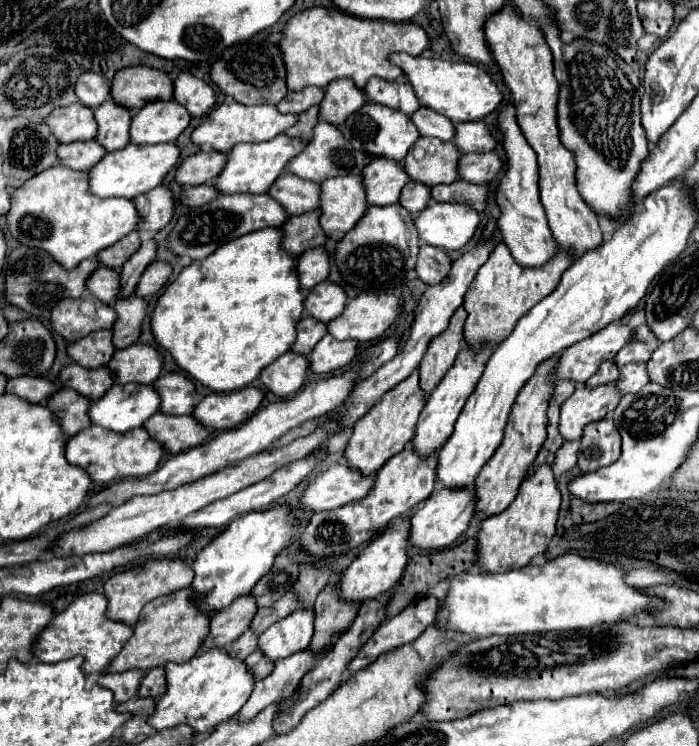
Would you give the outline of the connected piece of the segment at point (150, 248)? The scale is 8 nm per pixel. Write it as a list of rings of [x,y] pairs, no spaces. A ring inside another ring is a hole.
[[[152,240],[142,242],[140,250],[134,256],[130,256],[130,260],[120,270],[120,296],[118,298],[126,298],[136,290],[140,274],[154,260],[154,256],[156,256],[156,244]]]

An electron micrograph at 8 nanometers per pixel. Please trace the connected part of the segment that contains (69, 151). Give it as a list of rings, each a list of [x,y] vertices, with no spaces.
[[[94,140],[60,144],[60,148],[56,150],[58,162],[62,166],[68,166],[72,170],[84,170],[84,172],[90,170],[104,154],[106,150],[100,144],[94,144]]]

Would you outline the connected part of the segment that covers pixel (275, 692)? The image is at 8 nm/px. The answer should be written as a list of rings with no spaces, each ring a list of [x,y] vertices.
[[[308,648],[304,652],[296,652],[296,656],[288,656],[288,660],[280,660],[270,676],[256,682],[248,702],[238,712],[238,718],[250,720],[268,704],[292,696],[292,692],[296,692],[296,684],[300,684],[300,680],[304,678],[304,672],[308,672],[312,664],[318,664],[318,660],[320,658],[312,656]]]

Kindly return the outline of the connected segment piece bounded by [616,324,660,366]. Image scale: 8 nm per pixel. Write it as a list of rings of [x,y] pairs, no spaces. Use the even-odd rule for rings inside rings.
[[[642,324],[638,328],[634,328],[636,332],[636,340],[632,340],[632,344],[628,344],[628,348],[622,348],[616,354],[616,364],[628,364],[628,362],[648,362],[654,348],[660,344],[660,340],[656,340],[648,328],[648,324]]]

